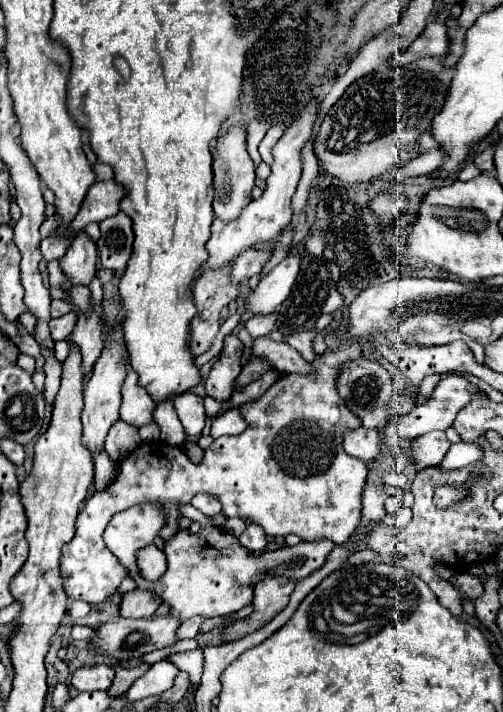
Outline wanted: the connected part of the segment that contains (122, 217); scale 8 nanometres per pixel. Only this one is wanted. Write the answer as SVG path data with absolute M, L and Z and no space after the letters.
M120 211L100 223L100 233L102 235L96 241L100 263L106 269L122 273L132 255L132 219L124 211Z

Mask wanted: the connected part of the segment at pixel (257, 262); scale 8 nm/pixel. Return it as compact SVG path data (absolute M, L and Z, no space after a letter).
M270 247L264 249L246 249L244 253L240 253L240 257L234 263L234 271L232 271L232 281L234 283L242 283L244 279L250 279L254 275L262 273L262 267L270 261Z

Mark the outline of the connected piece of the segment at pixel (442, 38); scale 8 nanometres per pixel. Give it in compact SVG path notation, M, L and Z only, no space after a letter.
M434 19L414 39L414 43L410 43L408 49L402 49L400 53L396 53L388 61L388 65L390 67L400 67L400 65L406 65L406 63L422 59L422 57L444 57L446 49L448 49L446 25L442 21L438 21L438 19Z

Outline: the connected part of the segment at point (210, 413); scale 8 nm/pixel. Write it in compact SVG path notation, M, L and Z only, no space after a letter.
M210 396L204 398L204 408L207 417L214 417L218 411L228 407L229 401L218 402Z

